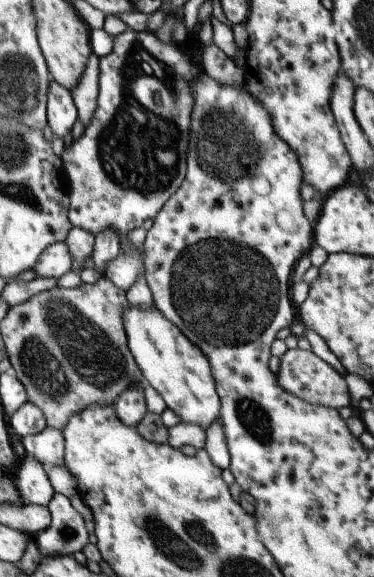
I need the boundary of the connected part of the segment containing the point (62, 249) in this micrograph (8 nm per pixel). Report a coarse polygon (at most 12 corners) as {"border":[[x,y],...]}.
{"border":[[65,242],[39,255],[29,276],[57,280],[70,271],[72,256]]}

